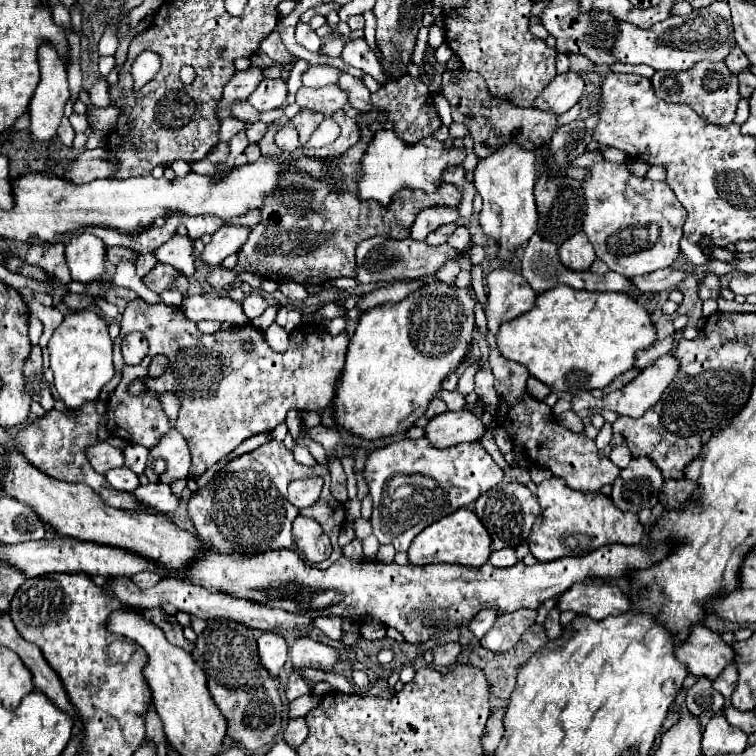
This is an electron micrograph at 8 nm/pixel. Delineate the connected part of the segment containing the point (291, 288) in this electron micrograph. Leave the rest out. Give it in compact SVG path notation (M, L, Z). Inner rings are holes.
M283 282L279 286L279 290L289 298L289 300L305 300L309 296L309 292L305 290L303 284L295 284L295 282Z

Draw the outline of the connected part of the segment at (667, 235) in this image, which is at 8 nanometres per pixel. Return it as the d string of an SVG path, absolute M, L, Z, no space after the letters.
M597 162L587 168L589 174L581 182L585 194L585 220L583 232L589 236L591 244L595 246L595 254L603 260L609 270L623 274L627 278L649 274L661 268L669 268L681 254L679 240L683 236L683 224L687 220L679 200L665 182L653 182L647 178L637 178L629 172L625 162Z

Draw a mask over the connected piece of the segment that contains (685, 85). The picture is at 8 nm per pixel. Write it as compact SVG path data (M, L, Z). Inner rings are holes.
M701 60L695 62L685 72L655 72L651 78L651 84L655 88L655 94L667 102L683 102L689 104L703 120L711 124L731 124L735 118L737 102L741 98L737 74L733 74L725 62L711 62Z

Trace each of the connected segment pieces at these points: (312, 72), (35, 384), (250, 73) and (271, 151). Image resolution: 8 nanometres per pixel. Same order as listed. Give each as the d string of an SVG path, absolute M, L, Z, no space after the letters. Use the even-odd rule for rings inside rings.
M311 66L302 76L302 84L311 88L321 88L327 84L335 84L339 70L331 66Z
M33 346L31 354L25 360L23 366L23 376L25 376L25 390L31 394L31 398L35 402L39 402L47 412L55 408L55 400L51 394L51 388L43 376L43 368L41 368L41 348Z
M249 66L243 72L235 72L235 76L231 76L231 80L225 84L225 92L223 92L223 100L219 104L217 116L225 118L235 100L247 100L247 96L257 88L257 84L263 78L265 78L263 68L257 68L257 66Z
M271 124L269 130L267 130L267 134L259 140L259 148L261 148L261 154L263 154L263 156L285 156L285 152L281 152L281 150L277 148L277 144L275 144L275 134L277 134L277 130L279 130L279 126Z

